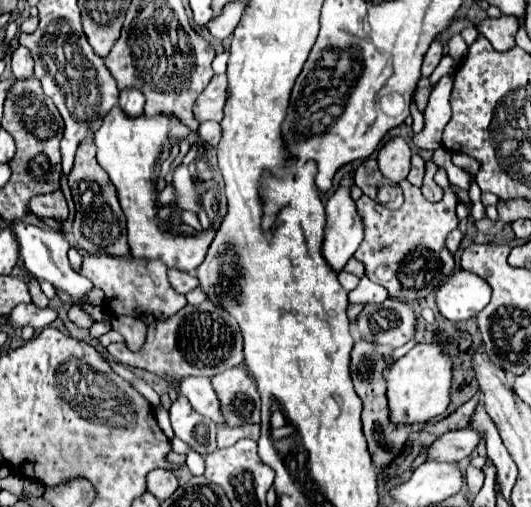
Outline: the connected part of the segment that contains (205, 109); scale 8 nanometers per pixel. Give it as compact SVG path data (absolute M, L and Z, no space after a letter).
M217 74L213 76L209 86L201 92L201 96L195 102L195 108L193 108L195 118L199 122L205 122L205 120L219 122L223 118L225 96L227 96L227 76Z

